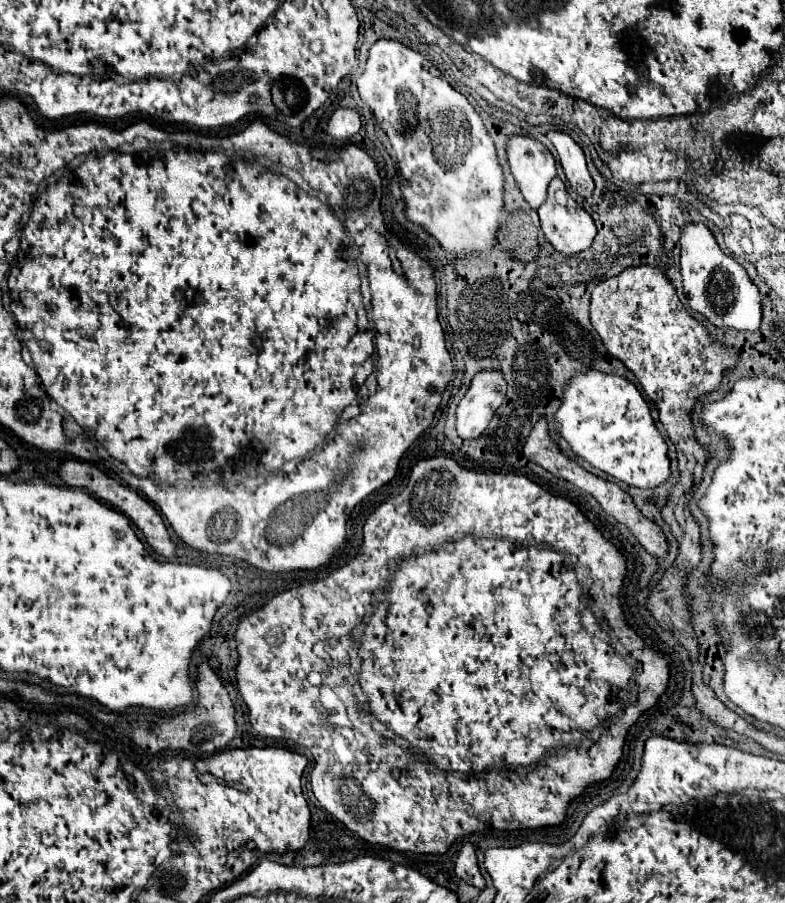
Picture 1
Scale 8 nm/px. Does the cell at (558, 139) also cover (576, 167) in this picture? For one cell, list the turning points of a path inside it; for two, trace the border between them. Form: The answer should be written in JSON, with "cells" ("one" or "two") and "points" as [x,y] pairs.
{"cells":"one","points":[[570,162]]}

